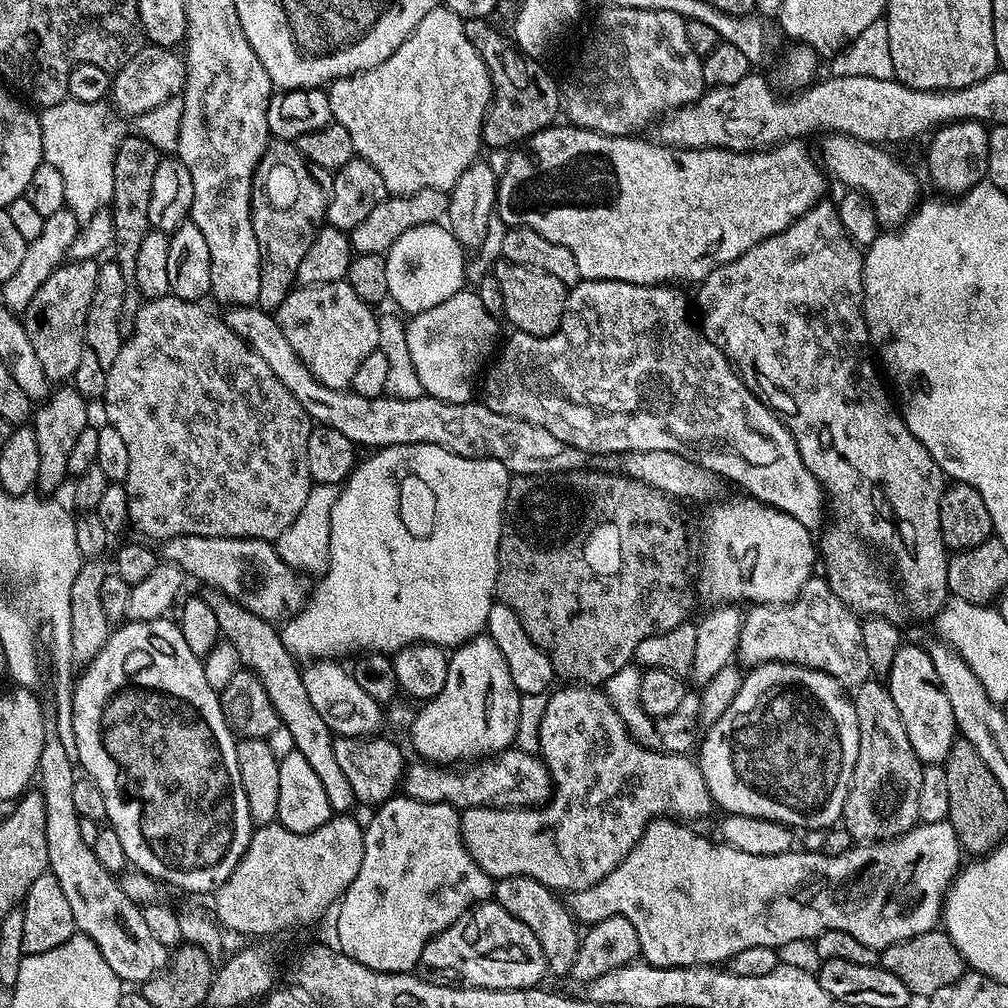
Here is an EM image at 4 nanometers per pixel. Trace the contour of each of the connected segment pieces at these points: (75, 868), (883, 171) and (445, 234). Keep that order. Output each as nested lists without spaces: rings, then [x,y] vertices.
[[[54,730],[45,731],[38,772],[38,784],[40,780],[39,787],[44,793],[46,810],[48,871],[54,874],[54,878],[58,878],[66,899],[70,901],[77,933],[88,936],[94,946],[102,950],[106,966],[110,966],[110,970],[118,974],[121,982],[133,980],[133,985],[139,986],[167,968],[170,950],[162,946],[162,942],[158,942],[154,934],[150,934],[143,907],[126,898],[117,877],[108,873],[106,866],[102,866],[98,858],[94,858],[91,844],[82,842],[81,816],[76,812],[72,799],[78,772],[74,767],[74,758],[66,754]]]
[[[830,132],[819,137],[820,140],[820,156],[818,152],[818,160],[822,165],[823,171],[829,177],[832,176],[840,184],[845,184],[843,187],[848,190],[859,190],[867,196],[872,204],[872,209],[876,215],[877,225],[884,230],[896,230],[901,226],[909,223],[908,216],[917,211],[918,205],[921,203],[920,184],[916,181],[916,176],[908,168],[903,168],[894,157],[891,156],[891,151],[885,150],[881,145],[871,144],[865,140],[855,140],[853,136],[847,136],[841,132]]]
[[[443,223],[406,230],[406,234],[402,234],[402,238],[398,238],[398,242],[394,242],[392,249],[386,253],[388,300],[396,303],[396,308],[409,317],[417,316],[422,310],[430,310],[430,306],[438,306],[438,302],[446,302],[446,298],[458,294],[465,287],[464,256],[465,248],[458,242],[451,227]]]

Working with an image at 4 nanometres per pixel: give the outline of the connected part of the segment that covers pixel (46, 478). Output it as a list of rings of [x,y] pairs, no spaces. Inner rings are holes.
[[[60,386],[51,393],[48,399],[43,401],[35,409],[30,421],[30,426],[38,438],[38,478],[36,488],[41,493],[52,494],[55,488],[60,488],[64,480],[69,479],[68,463],[70,462],[70,450],[74,442],[78,442],[78,434],[90,426],[88,420],[89,401],[85,400],[74,386]]]

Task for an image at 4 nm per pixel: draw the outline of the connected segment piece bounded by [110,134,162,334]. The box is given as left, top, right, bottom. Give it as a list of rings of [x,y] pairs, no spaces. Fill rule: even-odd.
[[[125,135],[120,141],[114,158],[114,194],[110,201],[114,234],[114,259],[122,266],[122,278],[126,278],[126,298],[122,298],[122,322],[120,328],[125,334],[134,330],[134,322],[138,318],[138,310],[144,304],[144,296],[138,290],[138,282],[134,282],[134,265],[138,259],[138,249],[142,246],[142,238],[150,230],[150,190],[154,183],[154,170],[158,170],[158,162],[162,153],[151,144],[145,136]]]

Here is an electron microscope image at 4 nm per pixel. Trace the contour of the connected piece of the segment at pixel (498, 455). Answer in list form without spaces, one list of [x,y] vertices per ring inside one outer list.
[[[238,304],[227,310],[229,312],[223,313],[225,322],[242,339],[248,341],[248,345],[262,357],[266,366],[270,366],[270,370],[274,370],[274,378],[278,378],[278,382],[282,382],[282,386],[286,386],[286,390],[290,390],[290,394],[294,394],[294,398],[298,398],[302,410],[306,410],[306,414],[312,417],[316,424],[325,424],[338,430],[341,434],[346,434],[346,438],[350,438],[350,442],[354,442],[361,449],[379,450],[399,444],[437,444],[452,452],[457,452],[459,456],[497,460],[502,462],[502,466],[506,466],[509,474],[517,476],[537,476],[543,472],[573,472],[574,469],[585,467],[589,463],[589,453],[572,444],[562,442],[562,438],[554,438],[554,434],[550,434],[550,430],[490,410],[482,402],[455,404],[454,402],[442,402],[438,398],[425,395],[416,398],[394,398],[388,395],[378,398],[362,398],[354,391],[326,386],[322,382],[318,382],[318,378],[314,378],[314,374],[298,358],[298,354],[294,354],[290,342],[286,342],[286,334],[282,334],[282,326],[276,321],[273,313],[265,312],[263,308],[250,304]]]

